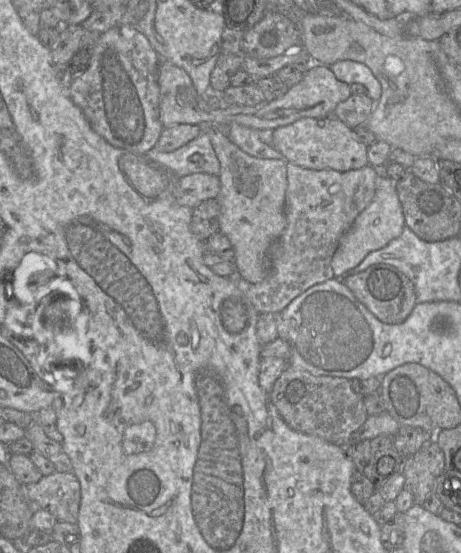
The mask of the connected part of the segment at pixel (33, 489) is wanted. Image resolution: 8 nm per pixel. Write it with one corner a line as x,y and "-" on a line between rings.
54,472
25,486
28,499
51,513
57,521
77,523
80,507
80,484
74,473

